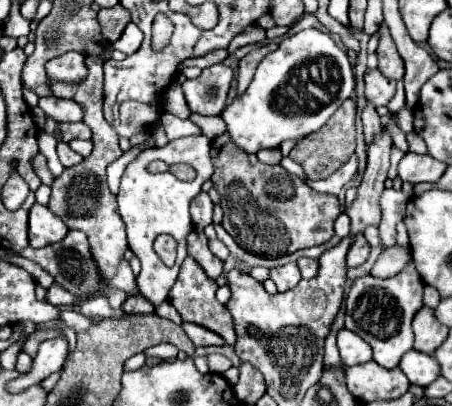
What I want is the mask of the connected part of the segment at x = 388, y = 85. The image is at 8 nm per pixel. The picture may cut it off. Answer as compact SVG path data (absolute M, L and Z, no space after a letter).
M370 70L364 74L364 92L366 92L366 100L370 104L374 104L376 108L378 106L386 106L390 102L390 98L394 96L394 88L396 88L396 82L382 76L382 72L376 70Z

